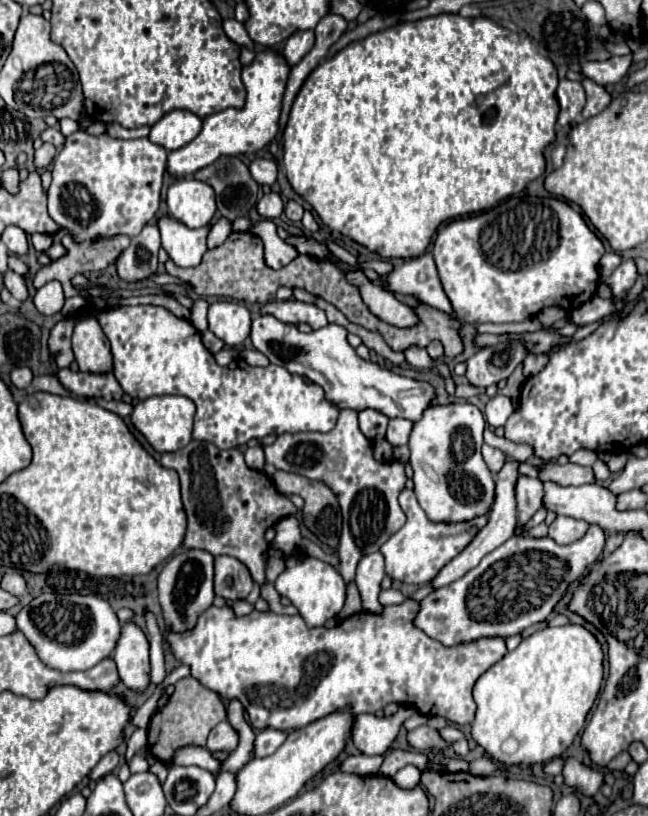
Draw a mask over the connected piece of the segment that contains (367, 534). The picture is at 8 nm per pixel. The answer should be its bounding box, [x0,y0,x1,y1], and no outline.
[264,411,406,583]

